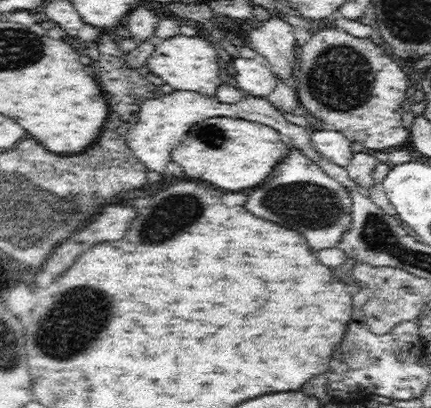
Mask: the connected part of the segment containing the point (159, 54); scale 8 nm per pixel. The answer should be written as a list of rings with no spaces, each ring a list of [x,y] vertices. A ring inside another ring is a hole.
[[[178,34],[164,38],[164,42],[156,47],[156,50],[150,55],[146,65],[150,73],[160,76],[166,84],[170,84],[176,90],[191,90],[214,96],[218,87],[224,83],[218,58],[216,43],[212,38],[201,34],[194,36]]]

